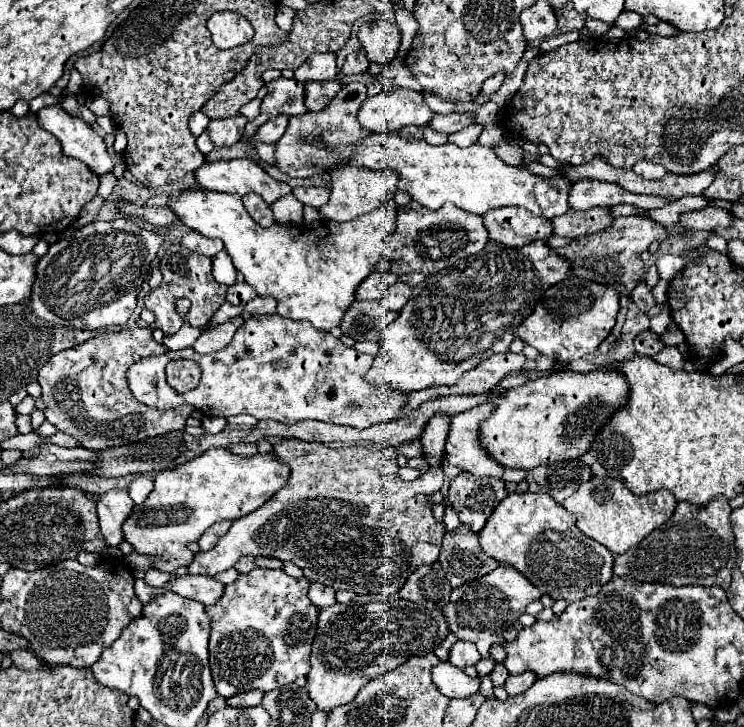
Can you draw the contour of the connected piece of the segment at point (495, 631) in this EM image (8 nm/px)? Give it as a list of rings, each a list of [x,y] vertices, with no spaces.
[[[499,565],[495,571],[487,573],[481,579],[475,579],[471,583],[465,583],[451,591],[451,601],[445,605],[443,613],[449,621],[451,633],[457,635],[461,641],[475,643],[479,653],[483,657],[489,655],[489,647],[493,643],[503,643],[503,631],[513,627],[513,623],[525,613],[525,607],[531,601],[537,601],[541,597],[541,591],[527,581],[517,569],[509,565]]]

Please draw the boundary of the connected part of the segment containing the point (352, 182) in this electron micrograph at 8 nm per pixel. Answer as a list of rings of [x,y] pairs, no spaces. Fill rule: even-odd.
[[[345,167],[339,171],[331,173],[331,197],[329,201],[319,209],[321,217],[327,221],[351,221],[363,213],[373,211],[379,205],[385,205],[387,201],[393,199],[397,191],[397,181],[399,177],[393,171],[369,171],[369,169],[355,169],[355,167]]]

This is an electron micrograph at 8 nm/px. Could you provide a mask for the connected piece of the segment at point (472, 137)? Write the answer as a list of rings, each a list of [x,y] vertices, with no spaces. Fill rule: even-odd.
[[[472,124],[469,127],[449,135],[448,141],[459,147],[469,147],[477,142],[484,127],[482,125]]]

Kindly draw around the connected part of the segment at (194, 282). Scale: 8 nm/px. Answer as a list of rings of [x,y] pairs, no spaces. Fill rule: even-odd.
[[[171,245],[165,251],[163,261],[159,263],[159,269],[163,273],[163,281],[161,281],[161,285],[157,289],[151,289],[145,295],[143,301],[145,301],[145,307],[151,309],[157,315],[155,327],[161,329],[165,335],[177,333],[185,323],[189,323],[193,327],[205,327],[211,321],[213,313],[225,303],[227,287],[213,279],[213,275],[211,275],[211,259],[209,257],[191,253],[189,249],[185,249],[181,245]],[[177,299],[187,299],[191,303],[185,317],[181,317],[175,311],[175,301]]]

